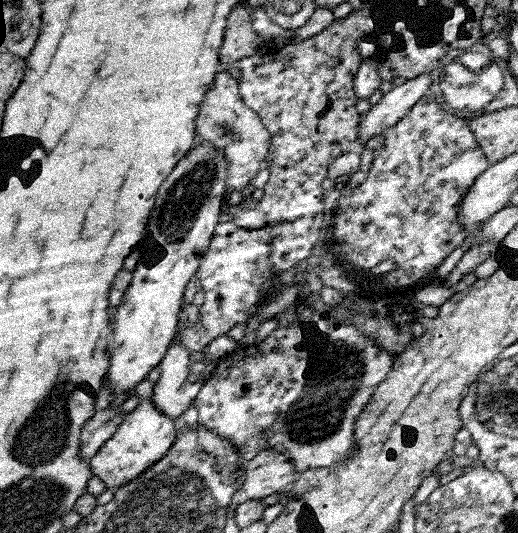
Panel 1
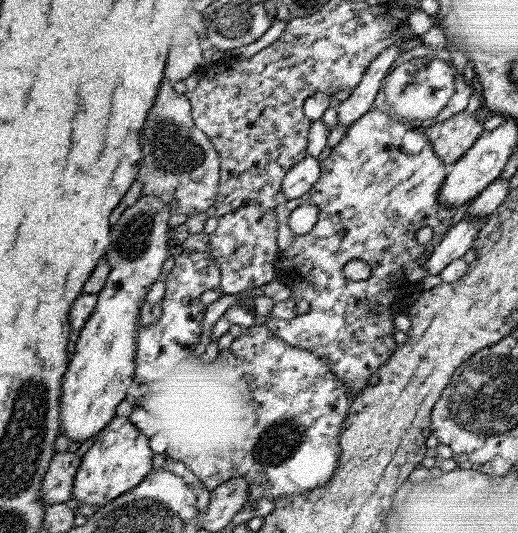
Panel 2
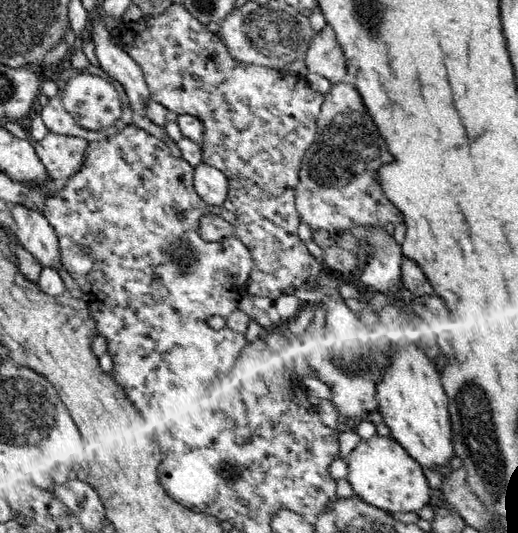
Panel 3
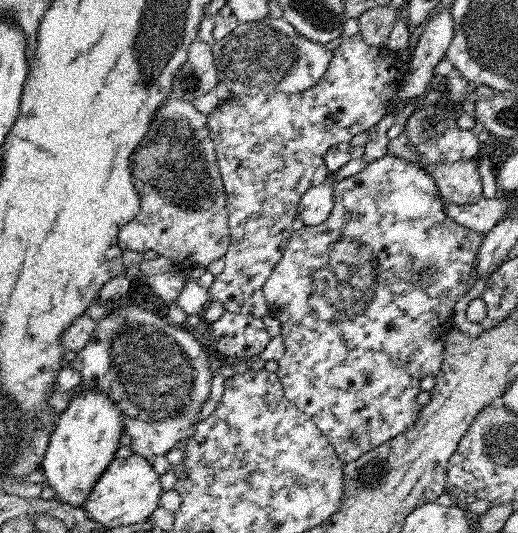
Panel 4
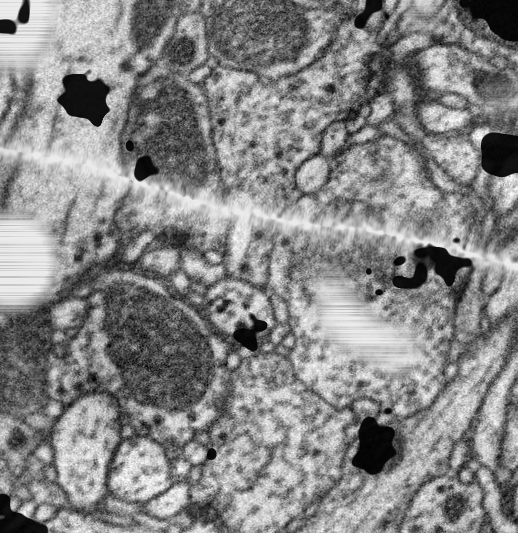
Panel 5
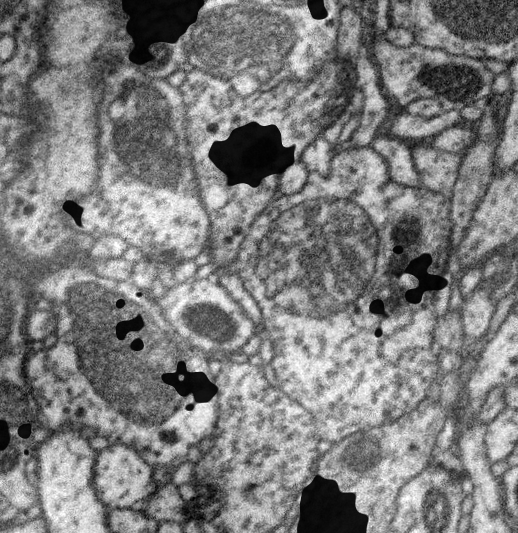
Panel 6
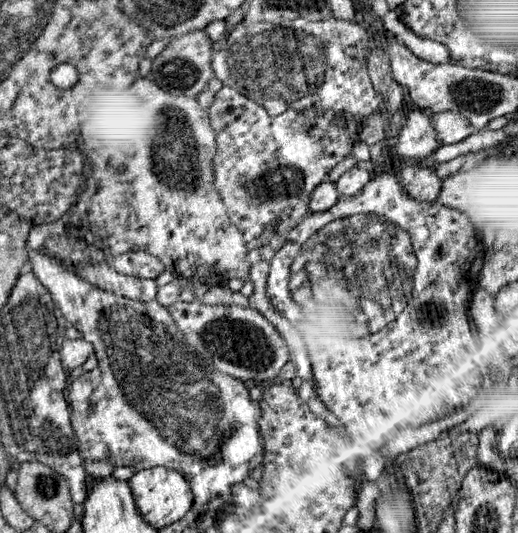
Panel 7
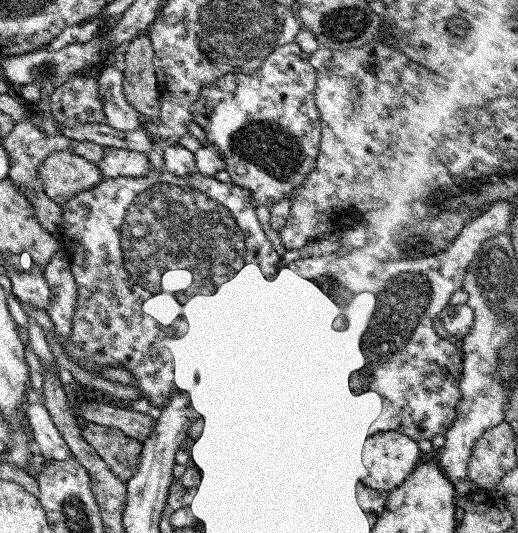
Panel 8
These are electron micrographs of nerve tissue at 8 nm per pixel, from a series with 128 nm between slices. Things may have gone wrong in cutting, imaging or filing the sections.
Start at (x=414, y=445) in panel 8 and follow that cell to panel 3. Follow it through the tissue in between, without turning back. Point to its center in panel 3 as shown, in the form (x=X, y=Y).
(x=382, y=475)

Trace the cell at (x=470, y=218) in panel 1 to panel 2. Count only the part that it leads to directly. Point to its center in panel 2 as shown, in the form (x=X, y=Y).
(x=486, y=160)

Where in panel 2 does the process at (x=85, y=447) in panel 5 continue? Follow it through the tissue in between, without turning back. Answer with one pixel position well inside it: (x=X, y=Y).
(x=103, y=370)

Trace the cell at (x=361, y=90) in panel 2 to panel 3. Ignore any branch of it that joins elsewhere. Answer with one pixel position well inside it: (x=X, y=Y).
(x=111, y=59)

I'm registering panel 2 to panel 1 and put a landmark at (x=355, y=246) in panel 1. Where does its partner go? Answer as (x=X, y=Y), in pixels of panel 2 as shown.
(x=315, y=260)

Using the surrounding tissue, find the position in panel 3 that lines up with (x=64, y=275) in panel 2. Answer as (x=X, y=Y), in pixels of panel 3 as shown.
(x=449, y=283)

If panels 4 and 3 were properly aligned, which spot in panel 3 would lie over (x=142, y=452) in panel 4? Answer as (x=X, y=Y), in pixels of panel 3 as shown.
(x=364, y=432)

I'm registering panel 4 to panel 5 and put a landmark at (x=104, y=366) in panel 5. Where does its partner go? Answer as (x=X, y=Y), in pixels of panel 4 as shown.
(x=96, y=386)

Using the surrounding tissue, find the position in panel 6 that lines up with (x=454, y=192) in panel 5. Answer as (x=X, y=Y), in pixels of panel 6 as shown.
(x=435, y=194)

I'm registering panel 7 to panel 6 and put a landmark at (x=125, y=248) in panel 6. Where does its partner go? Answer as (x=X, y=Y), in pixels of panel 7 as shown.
(x=159, y=273)

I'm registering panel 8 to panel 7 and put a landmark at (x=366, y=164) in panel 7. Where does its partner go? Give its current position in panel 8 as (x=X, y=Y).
(x=161, y=134)

